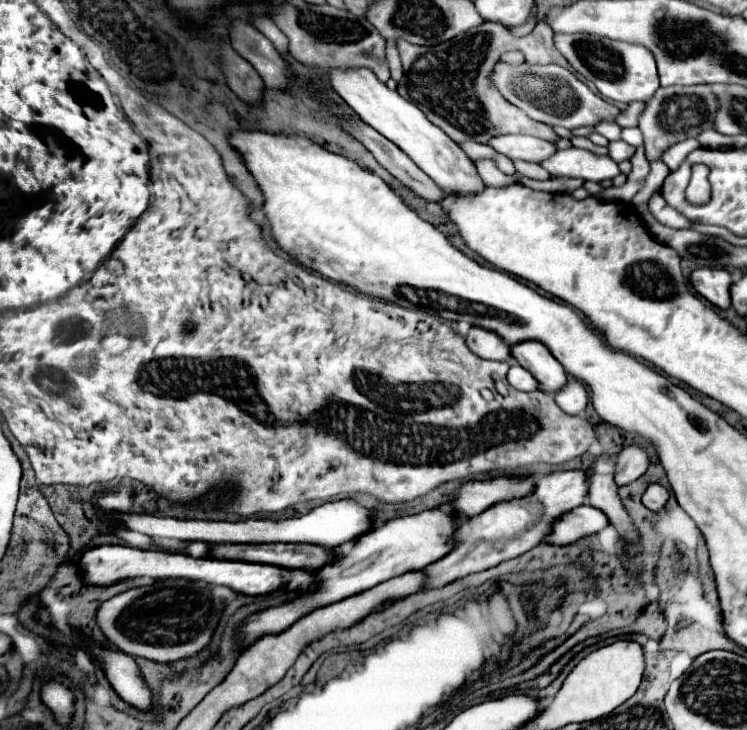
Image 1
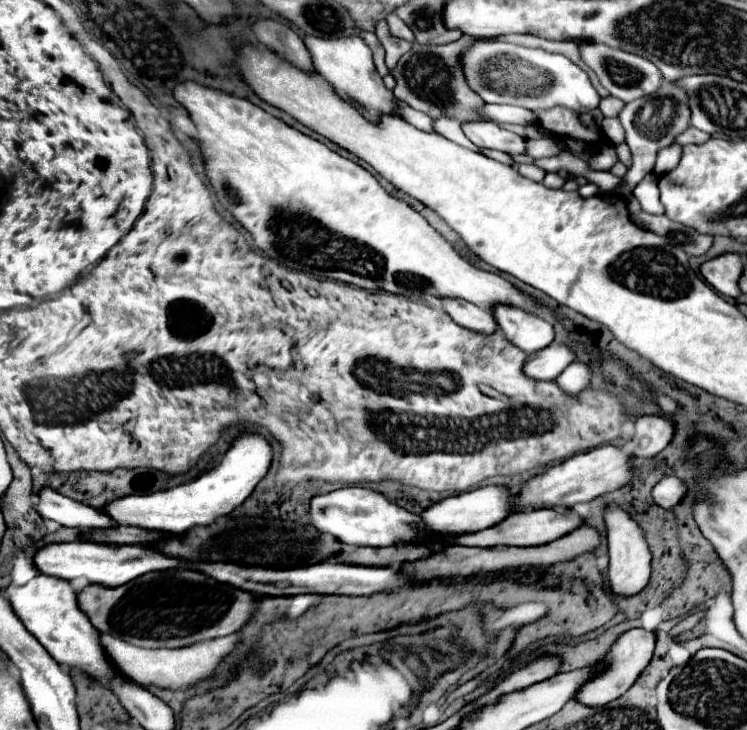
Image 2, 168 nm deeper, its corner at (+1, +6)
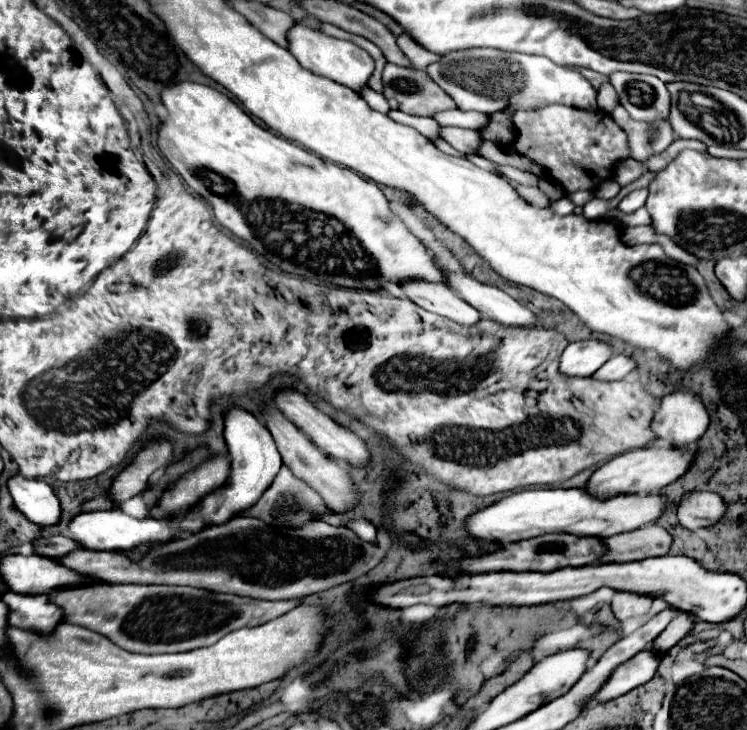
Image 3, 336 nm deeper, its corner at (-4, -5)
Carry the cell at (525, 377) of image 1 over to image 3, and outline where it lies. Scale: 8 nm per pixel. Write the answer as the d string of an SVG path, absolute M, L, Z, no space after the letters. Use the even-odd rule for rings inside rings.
M601 340L573 342L565 348L559 370L567 376L591 376L611 356L613 356L613 348L607 342L601 342Z

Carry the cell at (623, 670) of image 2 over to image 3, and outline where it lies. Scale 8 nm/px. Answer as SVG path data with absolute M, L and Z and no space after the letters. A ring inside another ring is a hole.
M689 612L679 614L679 616L661 632L661 636L653 642L653 648L659 648L659 652L671 650L681 638L685 638L685 636L693 630L693 624L695 624L693 614L689 614Z

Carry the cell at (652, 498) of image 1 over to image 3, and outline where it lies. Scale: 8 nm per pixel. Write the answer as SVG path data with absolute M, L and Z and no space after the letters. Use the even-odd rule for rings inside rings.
M689 492L679 504L679 522L695 532L715 526L725 510L725 500L715 492Z

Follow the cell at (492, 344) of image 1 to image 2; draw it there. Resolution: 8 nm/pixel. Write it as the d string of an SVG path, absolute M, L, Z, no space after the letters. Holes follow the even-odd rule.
M442 299L442 303L444 303L446 313L458 325L462 325L464 329L470 329L470 331L480 333L480 335L492 335L498 329L492 313L486 313L484 309L468 303L468 301L462 301L462 299Z

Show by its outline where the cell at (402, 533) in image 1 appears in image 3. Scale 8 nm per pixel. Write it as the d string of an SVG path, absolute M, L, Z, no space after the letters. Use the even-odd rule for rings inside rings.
M539 488L515 492L473 514L467 522L467 532L499 544L519 542L551 532L567 532L575 536L591 536L589 532L597 532L599 538L607 538L655 522L663 508L667 508L667 498L659 494L617 494L601 500L587 492L587 488Z

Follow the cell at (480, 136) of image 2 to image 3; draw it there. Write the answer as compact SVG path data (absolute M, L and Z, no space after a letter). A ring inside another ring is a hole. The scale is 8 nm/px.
M441 126L439 128L439 138L449 142L455 150L463 154L475 154L481 138L477 130L467 130L467 128L453 128L453 126Z

